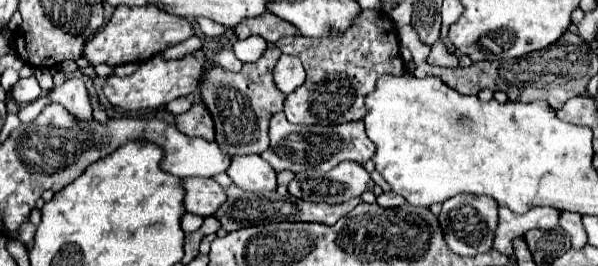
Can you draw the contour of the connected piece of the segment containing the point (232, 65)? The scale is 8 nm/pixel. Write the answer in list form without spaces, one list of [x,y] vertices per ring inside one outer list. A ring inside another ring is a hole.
[[[222,49],[216,57],[214,57],[214,61],[220,65],[220,67],[224,67],[224,69],[230,69],[230,71],[240,71],[242,69],[242,61],[234,55],[234,51],[230,51],[230,49]]]

